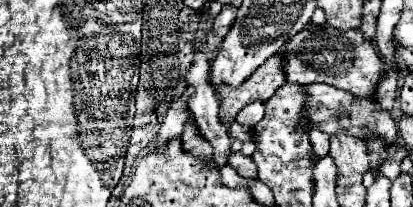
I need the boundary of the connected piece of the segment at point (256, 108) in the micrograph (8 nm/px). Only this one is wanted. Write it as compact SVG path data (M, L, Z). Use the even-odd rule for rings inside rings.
M254 102L248 104L244 110L240 110L240 114L236 116L236 122L242 126L256 126L264 116L264 102Z

